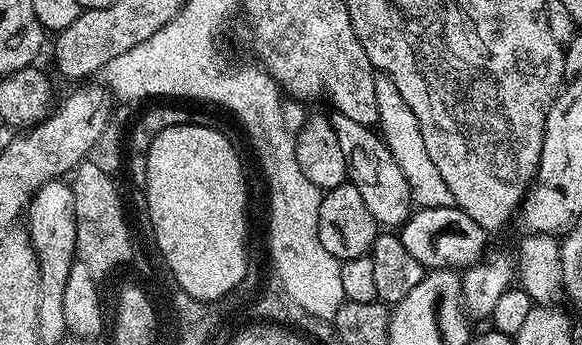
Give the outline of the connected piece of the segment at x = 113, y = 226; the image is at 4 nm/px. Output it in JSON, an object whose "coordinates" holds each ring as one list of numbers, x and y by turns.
{"coordinates":[[87,158,69,177,72,198,76,198,76,260,88,266,96,278,103,278,130,260,134,244,130,241,130,224,122,209,122,196,114,185,115,177,100,170]]}

